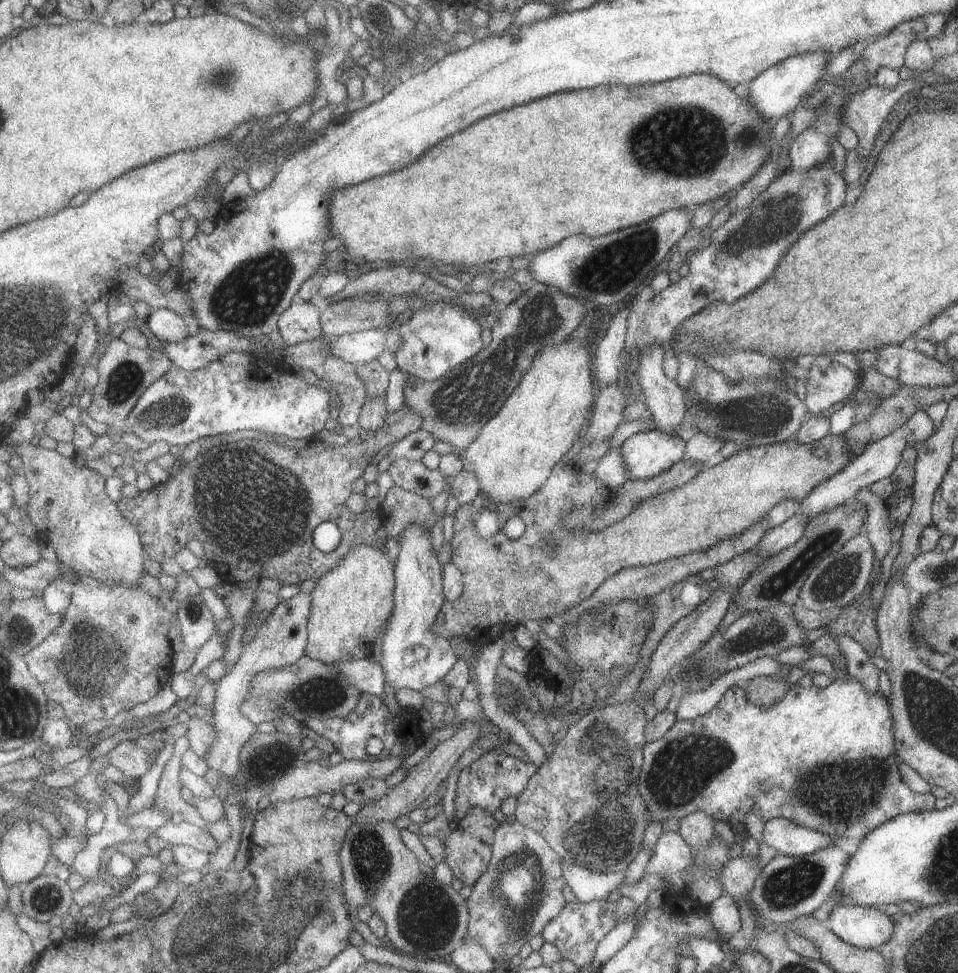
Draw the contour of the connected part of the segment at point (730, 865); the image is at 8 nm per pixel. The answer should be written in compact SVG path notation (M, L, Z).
M746 854L730 859L720 870L720 882L724 887L724 894L731 896L736 902L748 896L755 883L756 876L762 872L758 858L750 858Z

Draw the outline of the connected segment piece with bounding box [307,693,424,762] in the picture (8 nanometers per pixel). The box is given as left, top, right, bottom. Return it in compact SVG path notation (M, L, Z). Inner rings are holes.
M363 693L363 698L360 700L358 708L356 708L350 716L310 719L307 725L312 729L313 733L330 739L335 745L335 748L341 752L345 759L364 760L364 762L366 762L370 760L384 760L384 758L408 758L410 755L414 754L424 739L422 736L421 723L421 711L404 709L401 710L400 713L395 714L388 708L388 704L386 704L382 696ZM374 736L381 738L384 748L380 755L372 757L370 752L368 752L368 744L370 744L370 738L374 738Z

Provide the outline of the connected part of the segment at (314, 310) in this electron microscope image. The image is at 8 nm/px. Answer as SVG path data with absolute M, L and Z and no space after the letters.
M297 300L280 319L281 332L288 345L297 345L325 336L323 312L310 301Z

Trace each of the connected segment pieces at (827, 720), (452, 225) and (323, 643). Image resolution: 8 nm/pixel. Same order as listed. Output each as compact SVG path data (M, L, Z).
M844 678L844 680L834 679L832 684L826 688L802 687L799 683L795 683L788 689L784 698L770 706L770 708L760 708L752 704L746 698L743 686L734 686L724 693L724 696L706 713L694 720L678 719L676 724L662 736L662 740L658 740L658 755L656 756L656 742L645 744L643 746L643 765L639 776L639 793L646 804L646 816L648 822L663 822L670 818L684 818L695 812L705 812L713 819L732 823L739 823L738 827L732 828L736 843L744 845L747 840L748 828L745 828L746 816L748 812L754 811L762 818L762 822L768 822L771 818L785 818L794 824L805 826L812 830L828 834L830 837L839 839L840 841L847 838L856 838L856 840L864 840L866 835L878 828L880 824L892 820L895 816L906 813L918 813L922 811L931 811L934 809L936 797L932 793L917 793L910 790L908 784L904 784L898 771L898 760L896 750L894 750L894 717L891 711L891 702L880 694L880 692L868 692L858 680L852 678Z
M696 73L658 84L640 84L636 86L604 86L600 85L591 89L580 89L563 93L556 93L532 102L524 106L516 106L512 110L504 110L496 116L484 118L472 128L440 142L436 148L432 148L420 162L414 166L408 166L404 170L398 170L396 174L380 176L367 180L362 184L340 188L332 200L332 230L334 236L344 241L344 248L351 259L361 262L374 262L375 260L388 260L394 265L416 263L421 258L434 259L437 264L452 264L456 268L470 271L479 270L484 264L497 261L502 258L516 256L533 257L539 252L554 248L562 244L571 236L583 234L589 237L597 237L611 232L636 226L656 218L656 216L668 210L676 208L693 208L697 205L715 201L728 194L737 186L748 182L756 170L766 160L770 160L770 149L774 144L770 141L770 130L774 123L769 123L752 108L752 104L746 98L734 93L734 86L724 80L710 76L706 73Z
M368 544L352 548L339 567L313 582L307 655L329 665L372 656L378 636L394 614L396 589L397 564L388 550Z

